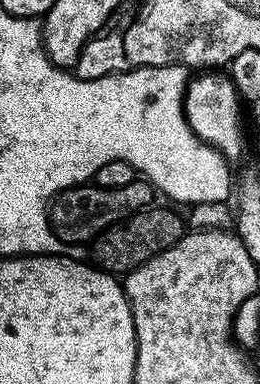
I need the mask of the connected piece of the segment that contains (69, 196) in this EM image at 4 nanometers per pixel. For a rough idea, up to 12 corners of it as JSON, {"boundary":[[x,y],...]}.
{"boundary":[[147,180],[107,190],[72,186],[48,223],[65,244],[88,244],[153,205]]}

